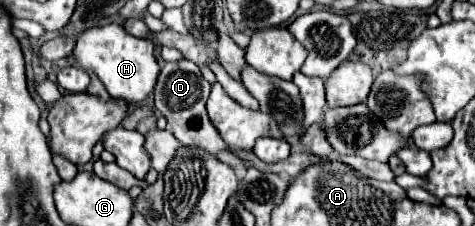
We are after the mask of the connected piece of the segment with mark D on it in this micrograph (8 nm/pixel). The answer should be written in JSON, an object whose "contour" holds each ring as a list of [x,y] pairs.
{"contour":[[[190,60],[180,62],[166,62],[160,70],[156,92],[154,92],[154,108],[162,112],[162,116],[168,120],[168,126],[172,126],[174,136],[184,146],[198,146],[208,150],[210,154],[216,154],[218,150],[228,150],[222,142],[218,130],[212,126],[208,114],[206,114],[206,100],[210,94],[210,84],[202,78],[200,68]]]}

